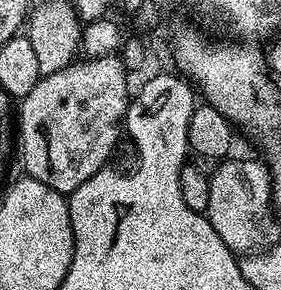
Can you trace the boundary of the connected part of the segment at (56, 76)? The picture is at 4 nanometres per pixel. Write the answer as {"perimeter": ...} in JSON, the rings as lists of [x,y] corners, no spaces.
{"perimeter":[[[119,55],[94,56],[91,58],[80,58],[70,64],[57,67],[49,74],[41,75],[40,81],[34,86],[34,90],[30,90],[30,94],[26,94],[20,101],[20,120],[18,116],[18,156],[24,159],[23,171],[27,175],[32,176],[38,182],[42,182],[46,186],[50,186],[54,190],[71,194],[74,190],[78,190],[78,186],[82,186],[82,182],[86,182],[90,178],[94,178],[94,174],[98,174],[109,163],[108,159],[112,156],[112,151],[116,148],[120,136],[122,140],[122,129],[126,124],[128,114],[128,105],[130,103],[130,93],[127,90],[127,74],[129,69],[126,67],[123,59]]]}

